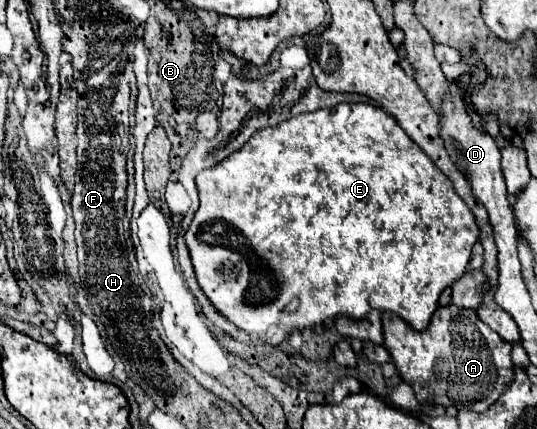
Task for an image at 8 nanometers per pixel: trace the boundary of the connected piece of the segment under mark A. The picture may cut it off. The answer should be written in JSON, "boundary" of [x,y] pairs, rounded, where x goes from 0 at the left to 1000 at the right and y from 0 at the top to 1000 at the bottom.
{"boundary":[[[818,713],[799,751],[799,760],[780,774],[765,765],[750,741],[728,727],[713,727],[713,802],[721,821],[732,834],[732,848],[739,853],[743,876],[773,909],[773,923],[780,937],[803,937],[821,942],[829,951],[851,951],[851,956],[885,956],[903,960],[955,890],[955,844],[948,834],[952,802],[933,793],[903,751],[888,741],[888,727],[855,718],[855,713]]]}

